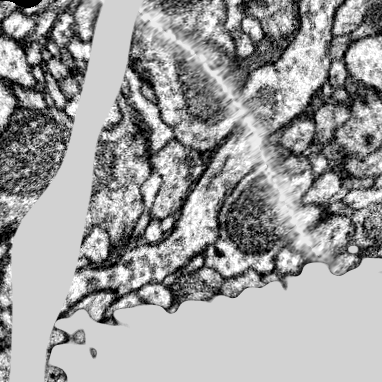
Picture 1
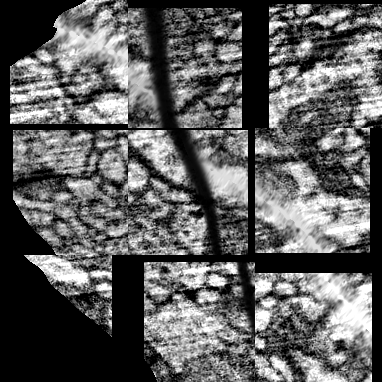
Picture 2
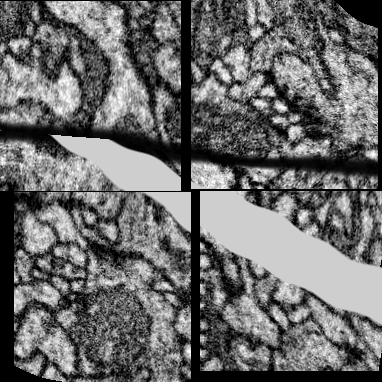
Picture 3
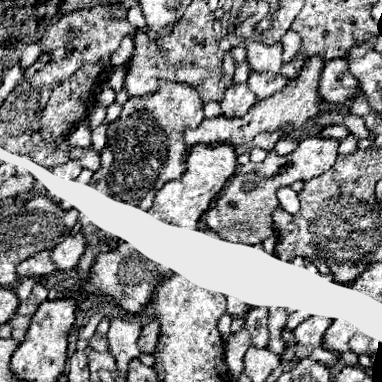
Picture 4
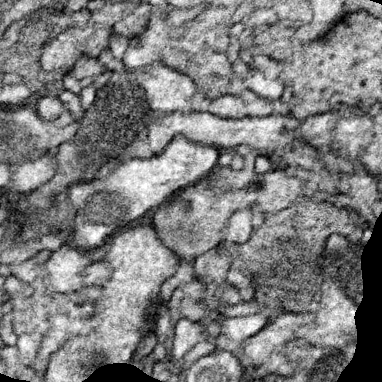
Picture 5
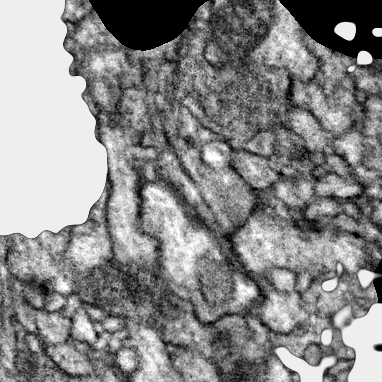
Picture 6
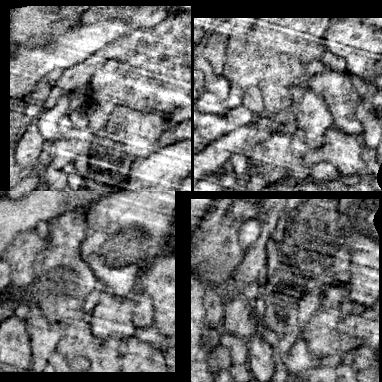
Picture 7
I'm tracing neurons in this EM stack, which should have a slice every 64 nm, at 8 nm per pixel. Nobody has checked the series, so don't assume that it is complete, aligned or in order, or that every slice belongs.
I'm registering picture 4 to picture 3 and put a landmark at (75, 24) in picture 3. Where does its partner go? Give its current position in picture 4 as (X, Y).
(68, 346)

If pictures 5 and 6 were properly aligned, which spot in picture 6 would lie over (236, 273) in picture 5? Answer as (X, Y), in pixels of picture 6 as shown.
(260, 146)

